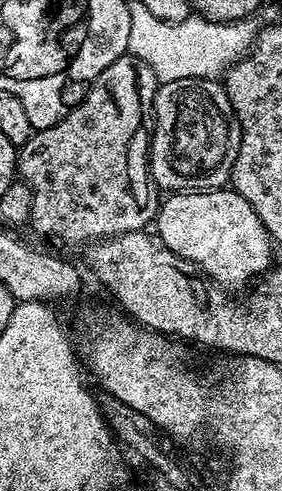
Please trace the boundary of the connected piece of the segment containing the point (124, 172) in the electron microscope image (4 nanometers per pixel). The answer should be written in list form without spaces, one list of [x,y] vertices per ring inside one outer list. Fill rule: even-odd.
[[[122,56],[98,75],[86,96],[61,121],[54,123],[54,127],[35,130],[32,138],[19,146],[18,177],[32,192],[31,227],[52,241],[84,247],[106,237],[139,233],[153,224],[154,201],[152,205],[152,197],[148,194],[148,124],[157,88],[156,73],[142,59]]]

